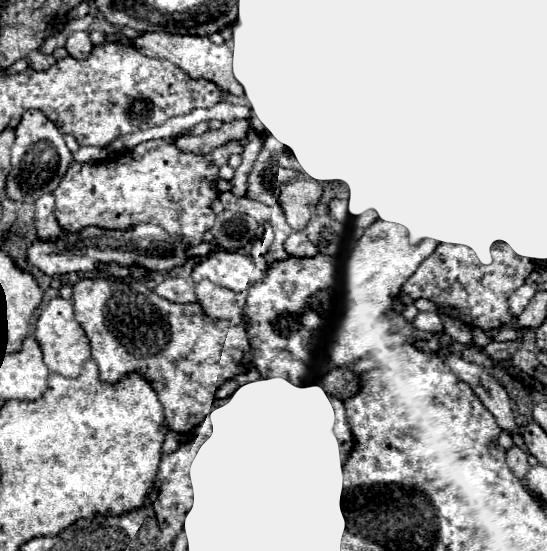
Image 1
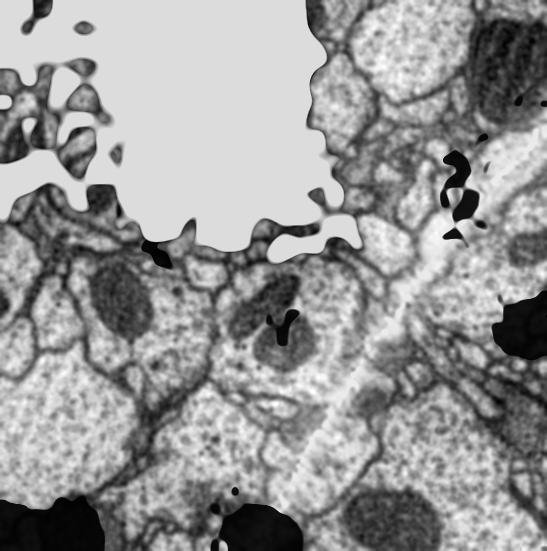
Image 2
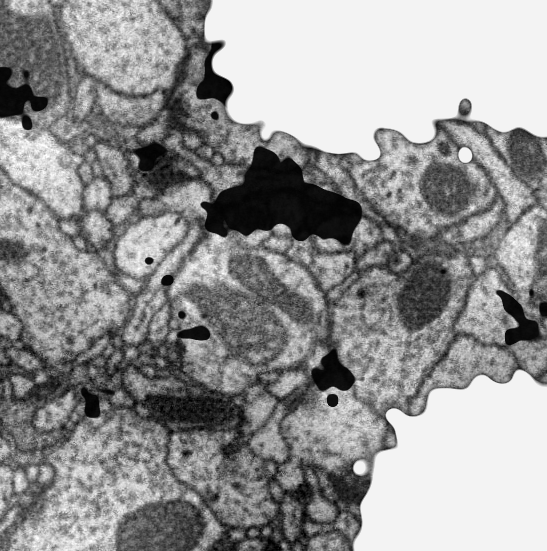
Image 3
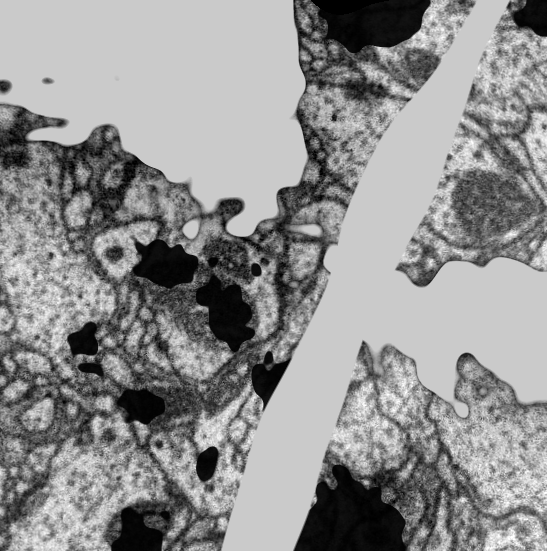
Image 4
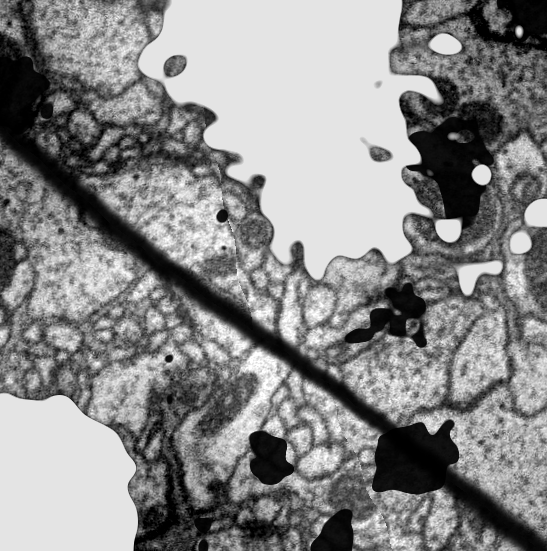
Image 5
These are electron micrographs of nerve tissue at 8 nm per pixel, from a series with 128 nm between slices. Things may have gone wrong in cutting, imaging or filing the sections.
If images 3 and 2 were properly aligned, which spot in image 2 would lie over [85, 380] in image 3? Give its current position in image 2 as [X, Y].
[465, 373]

